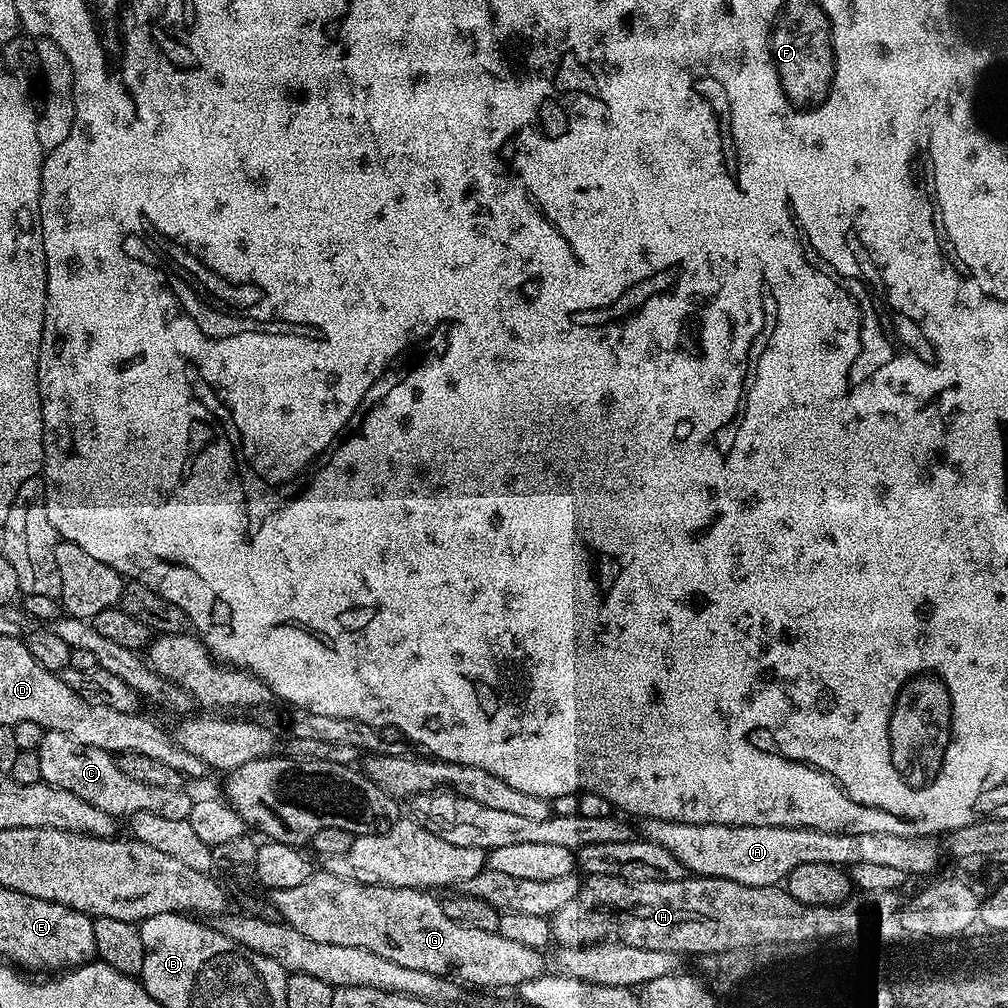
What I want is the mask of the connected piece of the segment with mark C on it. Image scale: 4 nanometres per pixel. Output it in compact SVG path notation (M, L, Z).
M45 731L42 742L35 751L38 762L42 765L43 783L66 790L82 798L82 802L90 802L90 806L106 810L106 814L111 816L131 818L139 812L149 812L159 814L162 818L187 820L192 809L193 797L187 796L183 787L163 788L146 786L146 782L134 782L134 778L126 778L126 774L118 770L113 753L98 750L94 746L82 746L82 742L74 742L74 738L61 732Z

